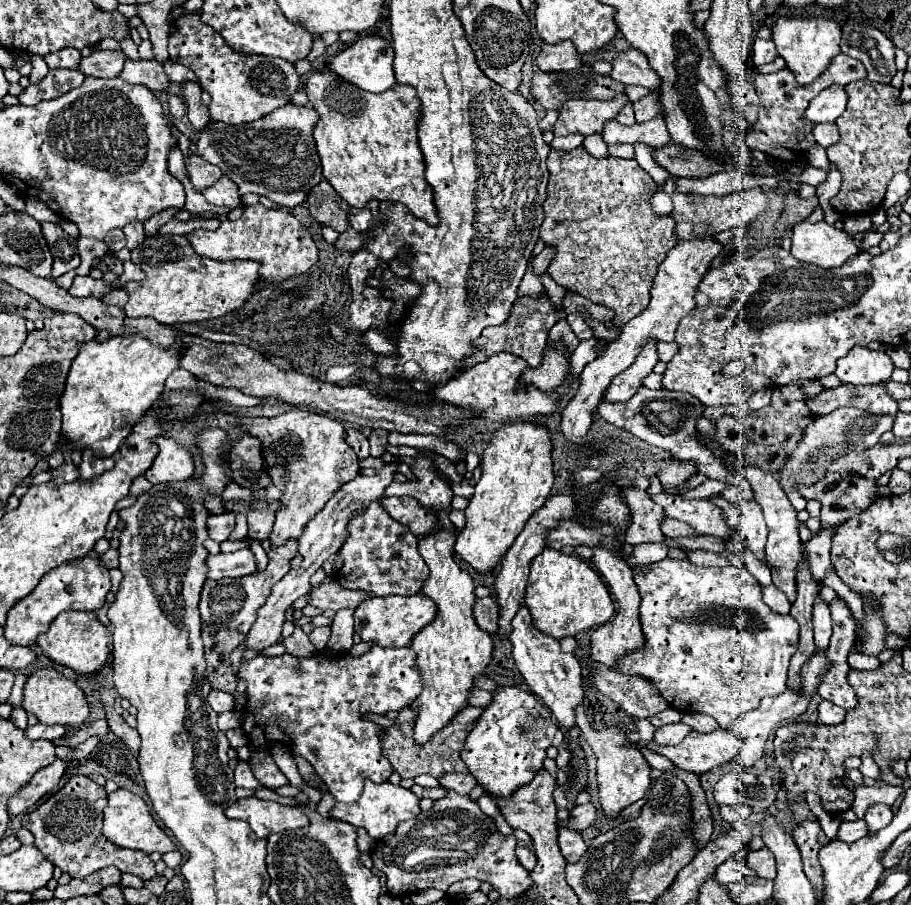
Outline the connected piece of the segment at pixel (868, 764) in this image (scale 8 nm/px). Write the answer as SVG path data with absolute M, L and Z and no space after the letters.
M863 751L863 755L861 755L861 767L859 767L859 771L865 775L865 777L871 777L871 779L875 779L875 781L879 781L879 775L881 775L881 771L879 771L879 767L877 767L877 763L873 761L873 753L871 751Z

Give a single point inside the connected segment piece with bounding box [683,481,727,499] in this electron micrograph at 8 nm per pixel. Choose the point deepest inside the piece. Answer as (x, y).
(709, 488)

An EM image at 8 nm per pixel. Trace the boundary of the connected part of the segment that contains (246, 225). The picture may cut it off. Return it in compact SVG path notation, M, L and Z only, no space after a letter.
M261 203L245 207L241 219L237 219L237 221L229 221L227 219L215 231L205 231L205 229L193 231L193 233L187 235L187 239L189 239L193 251L199 257L209 257L209 259L215 259L215 261L235 261L235 259L253 259L253 261L259 261L261 263L259 287L263 283L267 283L267 285L279 285L279 283L283 283L287 279L295 279L295 277L307 273L317 263L317 247L315 247L309 231L291 213L267 209Z

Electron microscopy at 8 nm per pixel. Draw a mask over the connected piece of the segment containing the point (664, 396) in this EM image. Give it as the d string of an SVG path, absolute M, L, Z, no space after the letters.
M641 387L637 391L637 395L633 395L633 399L629 399L625 403L611 403L611 405L601 403L597 409L599 417L605 419L607 423L633 433L635 437L639 437L641 441L645 441L649 445L669 451L677 459L693 461L701 475L712 480L726 481L730 486L740 485L744 476L739 471L725 469L722 462L711 451L701 447L701 443L697 443L697 439L691 437L695 431L697 419L701 419L701 411L703 411L703 407L701 407L699 399L693 399L693 395L665 391L665 389L651 391L645 387Z

